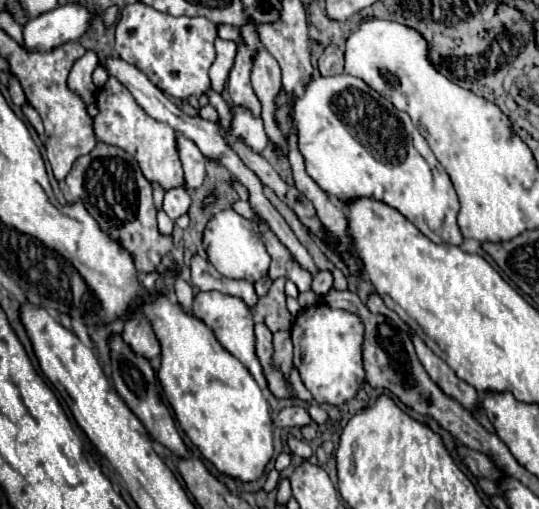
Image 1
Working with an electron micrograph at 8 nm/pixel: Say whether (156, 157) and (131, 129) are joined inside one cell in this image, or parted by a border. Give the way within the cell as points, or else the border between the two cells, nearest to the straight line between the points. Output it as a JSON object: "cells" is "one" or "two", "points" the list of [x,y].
{"cells":"one","points":[[135,142]]}

